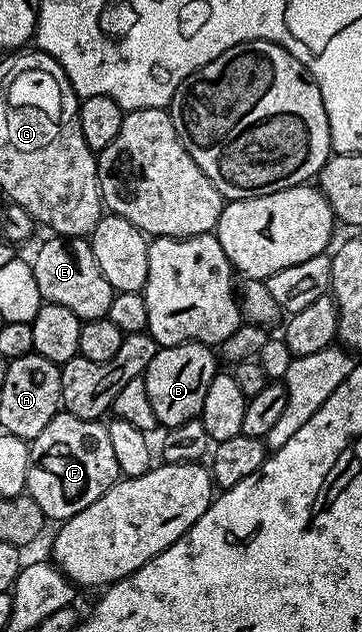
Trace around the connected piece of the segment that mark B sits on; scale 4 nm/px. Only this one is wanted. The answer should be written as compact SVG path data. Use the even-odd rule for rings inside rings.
M181 342L175 346L163 346L152 356L152 364L146 366L145 379L148 401L156 412L159 427L179 426L199 417L204 408L204 396L208 396L208 384L216 373L214 354L205 342Z

